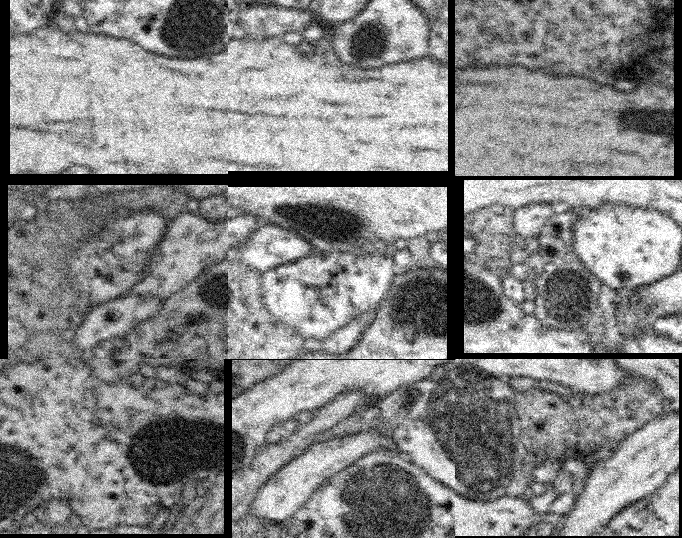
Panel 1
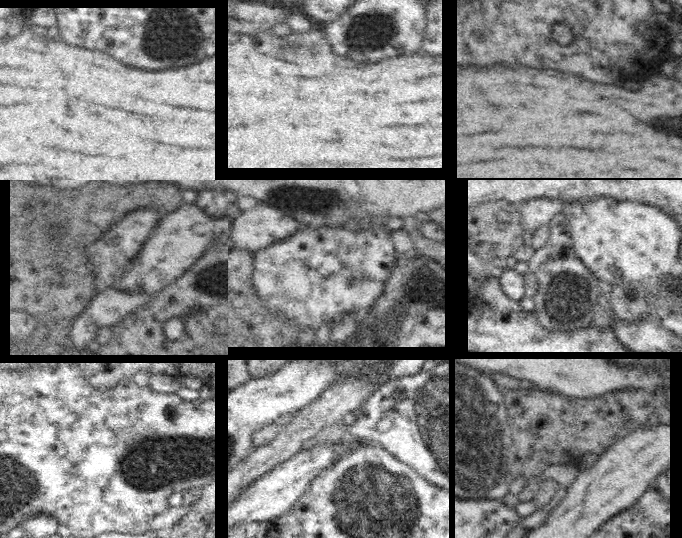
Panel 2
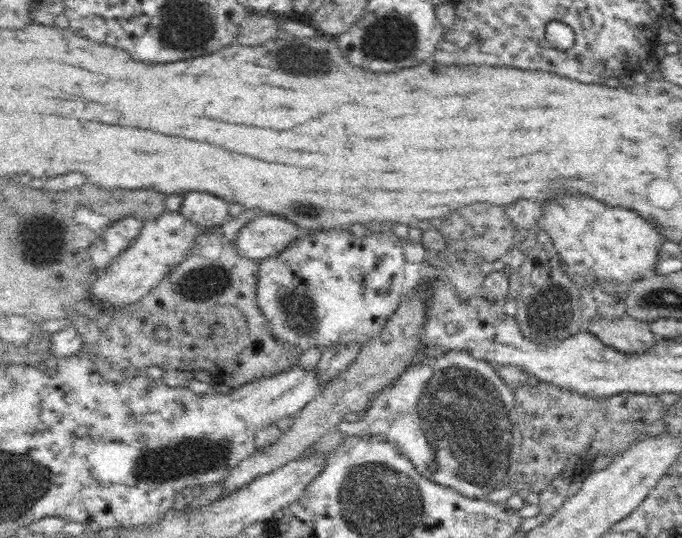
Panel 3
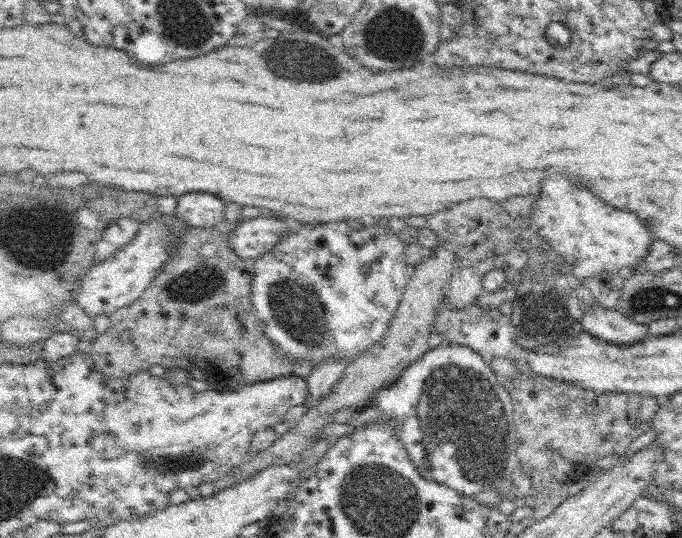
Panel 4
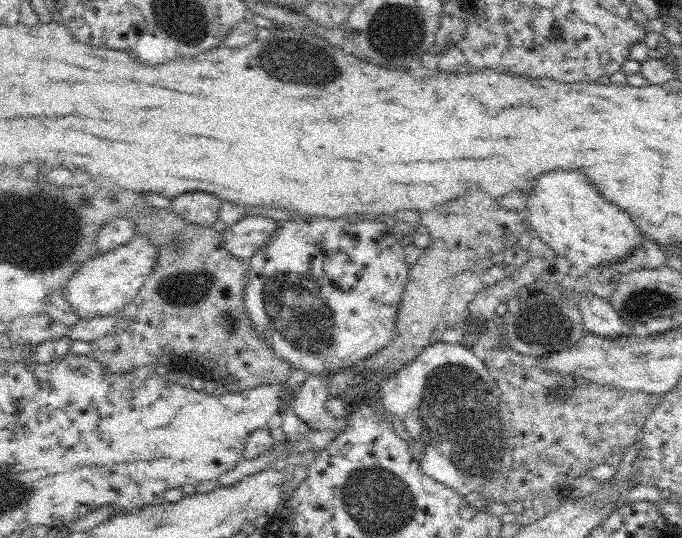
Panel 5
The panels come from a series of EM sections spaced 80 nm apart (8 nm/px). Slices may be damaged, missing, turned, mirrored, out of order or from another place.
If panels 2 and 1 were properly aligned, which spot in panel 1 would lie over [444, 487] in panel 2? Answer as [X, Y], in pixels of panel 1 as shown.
[454, 487]

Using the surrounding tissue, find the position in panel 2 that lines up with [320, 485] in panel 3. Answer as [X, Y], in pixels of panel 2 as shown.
[314, 486]

